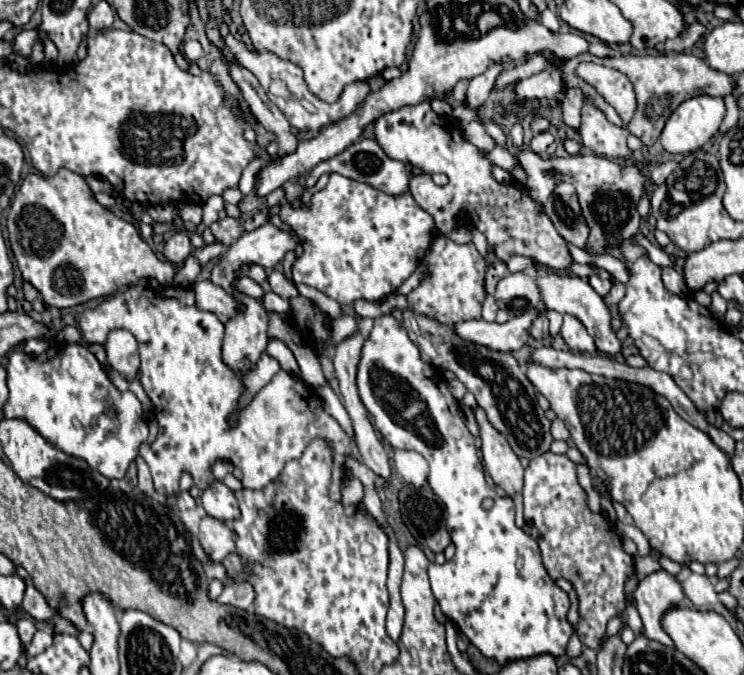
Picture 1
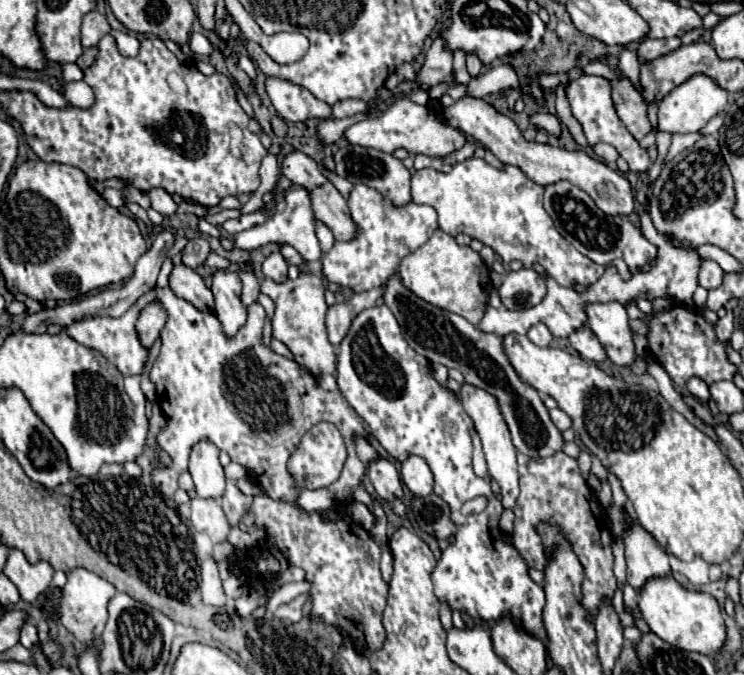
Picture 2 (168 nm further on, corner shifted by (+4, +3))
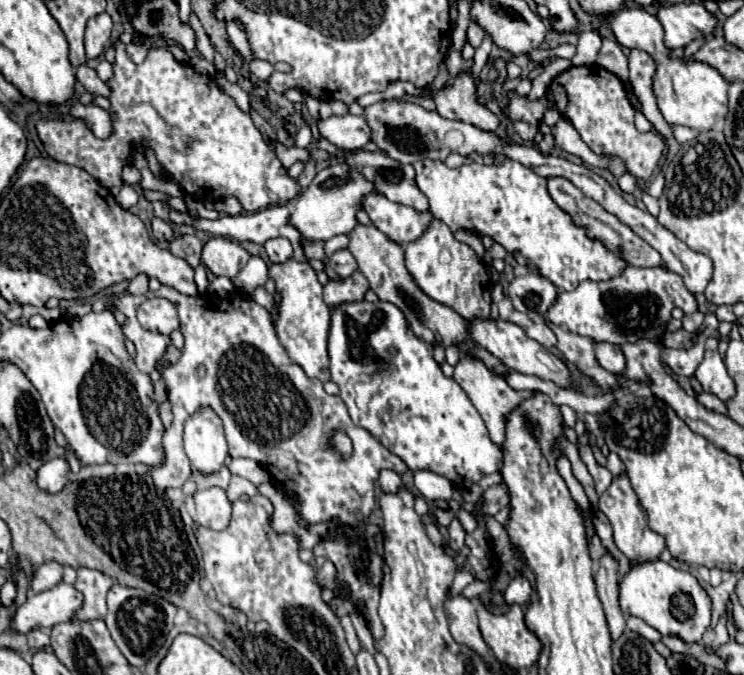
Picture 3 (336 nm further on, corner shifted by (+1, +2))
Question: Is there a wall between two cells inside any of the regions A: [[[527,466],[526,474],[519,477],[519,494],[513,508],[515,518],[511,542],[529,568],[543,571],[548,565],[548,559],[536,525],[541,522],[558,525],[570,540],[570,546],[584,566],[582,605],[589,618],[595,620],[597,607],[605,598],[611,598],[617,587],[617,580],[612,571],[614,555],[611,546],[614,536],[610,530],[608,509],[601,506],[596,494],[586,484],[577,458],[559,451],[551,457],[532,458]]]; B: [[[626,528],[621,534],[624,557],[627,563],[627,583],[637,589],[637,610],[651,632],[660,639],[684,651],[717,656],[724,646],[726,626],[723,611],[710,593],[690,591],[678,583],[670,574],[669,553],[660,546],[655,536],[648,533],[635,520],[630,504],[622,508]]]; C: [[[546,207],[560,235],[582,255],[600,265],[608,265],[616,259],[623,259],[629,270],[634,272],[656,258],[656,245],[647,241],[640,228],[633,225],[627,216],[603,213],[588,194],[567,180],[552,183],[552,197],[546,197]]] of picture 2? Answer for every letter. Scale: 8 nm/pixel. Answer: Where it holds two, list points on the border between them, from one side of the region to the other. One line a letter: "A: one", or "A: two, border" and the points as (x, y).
A: one
B: two, border (669, 574), (653, 575), (636, 588)
C: one

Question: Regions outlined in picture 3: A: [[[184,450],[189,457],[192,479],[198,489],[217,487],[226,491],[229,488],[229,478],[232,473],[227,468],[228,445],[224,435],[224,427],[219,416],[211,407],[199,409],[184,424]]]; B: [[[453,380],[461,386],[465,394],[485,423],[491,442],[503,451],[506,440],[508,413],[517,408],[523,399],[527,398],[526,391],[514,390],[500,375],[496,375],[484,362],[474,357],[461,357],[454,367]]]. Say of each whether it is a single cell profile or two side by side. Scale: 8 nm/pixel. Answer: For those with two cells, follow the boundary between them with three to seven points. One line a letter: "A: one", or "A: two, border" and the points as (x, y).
A: two, border (223, 467), (208, 475), (192, 471)
B: one

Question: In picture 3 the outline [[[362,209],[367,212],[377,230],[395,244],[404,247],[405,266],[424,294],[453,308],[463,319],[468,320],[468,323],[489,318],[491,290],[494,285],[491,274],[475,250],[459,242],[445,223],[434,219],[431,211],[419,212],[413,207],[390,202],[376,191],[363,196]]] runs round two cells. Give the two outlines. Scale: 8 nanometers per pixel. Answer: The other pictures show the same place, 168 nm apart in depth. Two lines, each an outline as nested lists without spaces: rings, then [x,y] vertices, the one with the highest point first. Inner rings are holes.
[[[376,191],[363,196],[362,209],[377,230],[402,246],[423,236],[434,219],[431,211],[419,212],[413,207],[390,202]]]
[[[433,219],[423,236],[403,247],[405,266],[424,294],[453,308],[468,323],[489,318],[494,285],[491,274],[475,250],[459,242],[445,223]]]

